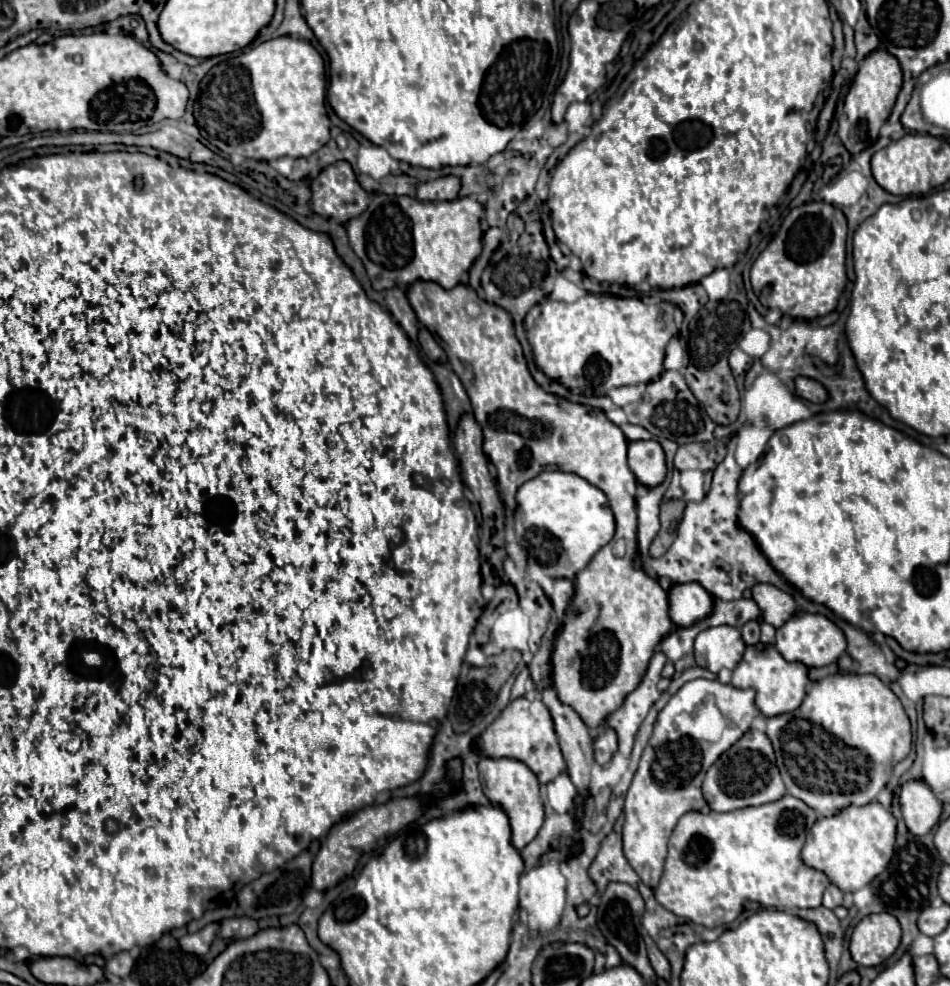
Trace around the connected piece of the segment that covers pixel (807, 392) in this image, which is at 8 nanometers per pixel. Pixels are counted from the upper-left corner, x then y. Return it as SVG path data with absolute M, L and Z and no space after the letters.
M796 377L794 379L794 391L800 399L806 399L810 403L824 403L828 399L826 389L818 381L808 379L808 377Z

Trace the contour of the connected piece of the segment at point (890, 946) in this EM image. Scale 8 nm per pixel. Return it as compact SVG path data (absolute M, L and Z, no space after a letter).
M876 913L864 917L852 933L850 953L862 967L882 965L900 945L900 925L890 913Z

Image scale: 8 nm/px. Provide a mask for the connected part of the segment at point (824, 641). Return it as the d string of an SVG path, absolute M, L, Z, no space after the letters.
M806 613L804 617L792 617L788 619L778 631L776 631L776 649L786 661L796 661L806 665L808 669L812 667L826 667L832 665L840 659L840 655L846 651L846 639L844 633L828 621L824 615L810 615Z

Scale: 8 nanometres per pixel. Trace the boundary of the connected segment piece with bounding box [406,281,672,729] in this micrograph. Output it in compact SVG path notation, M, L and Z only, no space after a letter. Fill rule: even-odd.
M416 281L406 295L418 321L426 325L430 333L434 333L440 339L454 373L460 377L470 397L472 413L484 431L484 453L496 467L497 487L506 507L516 509L516 499L514 499L516 489L528 479L536 477L540 471L544 471L546 465L554 465L560 471L580 475L582 479L590 481L594 487L604 491L604 495L610 501L610 507L616 517L614 539L592 557L586 569L582 569L576 575L576 581L574 581L576 593L572 597L570 607L566 609L566 617L562 621L562 629L558 633L556 647L552 651L552 667L554 667L552 685L558 693L558 699L564 705L572 707L586 723L586 727L596 729L618 707L622 707L624 699L640 685L658 643L662 641L662 637L668 633L672 625L668 615L668 595L664 593L660 583L648 577L644 571L638 571L632 567L632 561L636 555L636 501L634 501L636 477L630 471L626 461L628 439L624 437L620 427L610 423L604 411L594 407L584 407L568 399L562 399L558 395L546 393L532 379L526 367L520 341L516 339L516 333L514 333L512 317L504 309L498 309L496 305L488 305L486 301L482 301L474 289L468 289L466 285L456 285L452 291L446 291L432 281L428 283ZM468 301L476 301L482 307L482 313L478 317L470 317L466 313L464 307Z

